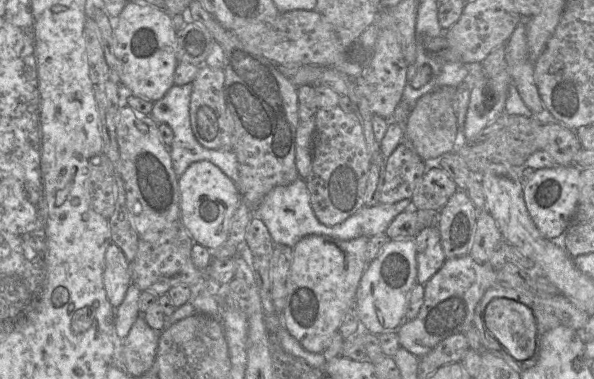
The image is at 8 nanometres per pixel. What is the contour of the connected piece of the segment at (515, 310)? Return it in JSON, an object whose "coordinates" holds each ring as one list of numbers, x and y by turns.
{"coordinates":[[495,298,486,306,484,323,511,357,525,361,534,355,536,322,526,305,508,298]]}

